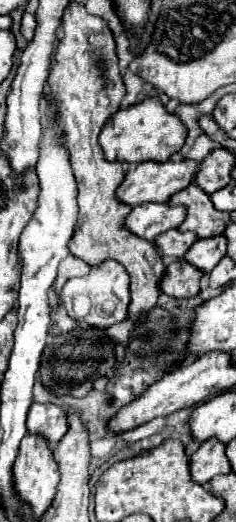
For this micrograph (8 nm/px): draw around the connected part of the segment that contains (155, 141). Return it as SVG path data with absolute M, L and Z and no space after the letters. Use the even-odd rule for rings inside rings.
M148 96L142 102L128 106L124 110L118 110L114 114L114 120L106 124L106 128L100 134L100 146L104 150L106 160L120 160L120 162L166 162L174 152L182 150L186 142L188 130L182 126L182 120L168 112L166 106L158 100L158 96Z

